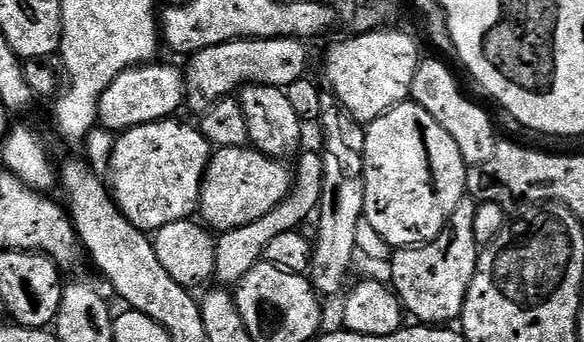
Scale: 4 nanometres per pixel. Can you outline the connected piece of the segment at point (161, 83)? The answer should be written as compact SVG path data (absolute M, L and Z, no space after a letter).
M149 61L139 67L131 67L114 81L102 93L96 105L98 123L113 133L123 133L134 129L138 125L159 123L162 119L173 118L176 110L186 103L186 75L183 70L176 67L167 67L161 61Z

